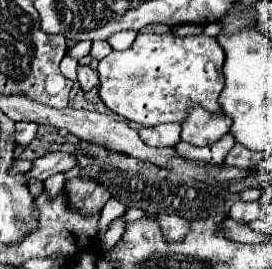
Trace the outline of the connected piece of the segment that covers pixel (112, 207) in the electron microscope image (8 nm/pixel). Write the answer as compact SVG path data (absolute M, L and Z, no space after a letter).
M110 197L110 201L104 205L102 209L102 219L100 219L100 229L106 229L118 215L122 215L126 211L126 207L122 203L118 203L116 197Z

